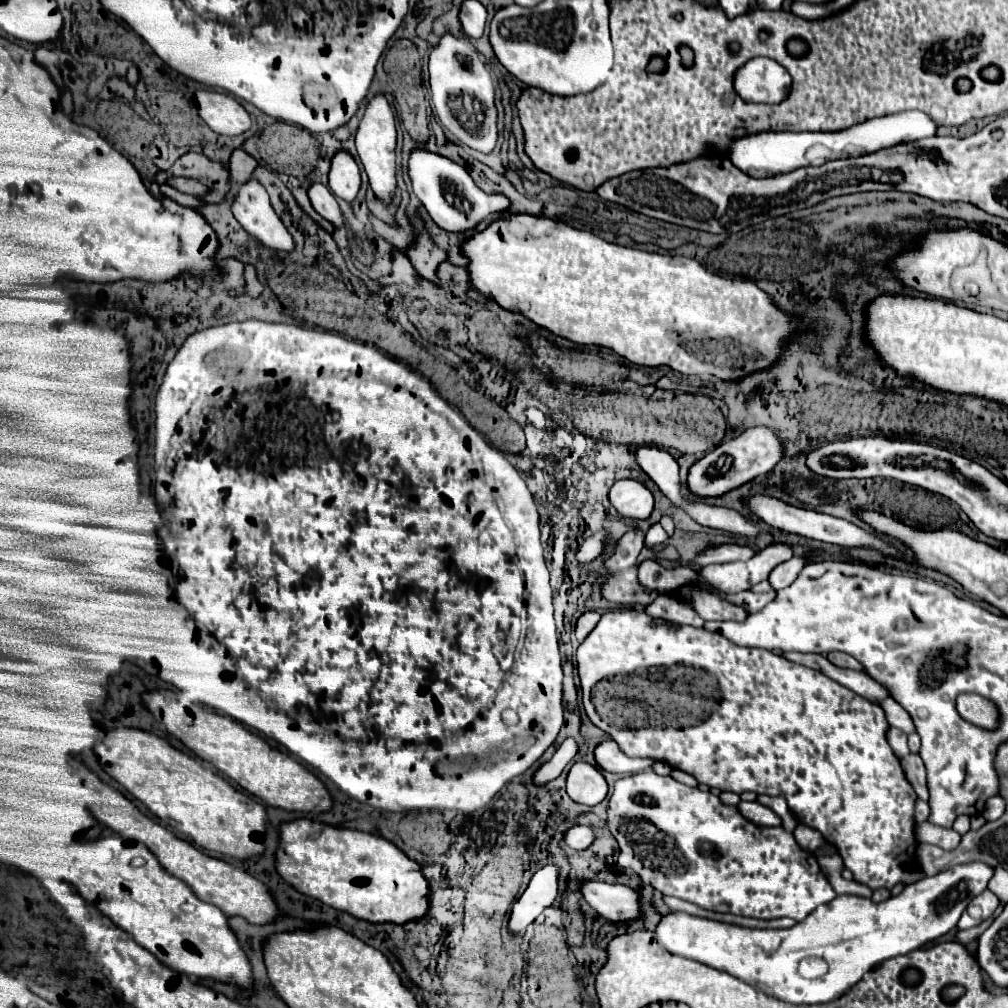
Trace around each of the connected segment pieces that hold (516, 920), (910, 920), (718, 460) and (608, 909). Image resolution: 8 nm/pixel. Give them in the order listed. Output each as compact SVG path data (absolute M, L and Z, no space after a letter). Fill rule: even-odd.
M547 864L533 874L527 890L513 904L513 912L511 912L511 920L509 920L509 928L511 928L513 936L519 930L527 928L531 922L535 922L535 918L545 908L555 904L555 900L559 898L557 878L559 878L557 864Z
M969 862L957 864L935 876L925 876L923 880L905 886L899 896L881 904L875 904L869 898L837 896L789 930L749 930L695 918L685 912L671 912L661 918L655 934L659 944L671 954L725 970L783 1002L825 1004L843 996L845 990L883 960L917 950L955 928L967 908L967 898L981 894L991 876L993 868L989 864ZM805 956L823 958L829 964L829 972L817 980L805 980L797 972L797 966Z
M751 428L739 434L737 438L731 438L723 444L719 444L715 450L707 452L701 460L697 460L687 474L687 488L695 498L717 498L723 496L751 480L755 480L761 474L767 474L783 456L779 438L769 428Z
M585 882L583 896L601 916L611 922L629 922L643 916L639 892L625 884Z

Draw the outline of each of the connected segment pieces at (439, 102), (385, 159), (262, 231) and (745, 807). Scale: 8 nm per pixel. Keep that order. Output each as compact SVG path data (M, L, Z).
M445 34L429 56L431 102L439 122L463 144L477 152L491 154L497 144L495 88L487 66L469 40Z
M379 94L375 96L369 106L367 112L359 124L357 130L357 152L359 152L359 160L365 168L365 174L369 178L369 186L375 192L377 200L383 202L385 206L395 204L395 190L397 190L397 128L395 128L395 116L391 106L387 104L385 96Z
M255 178L239 188L231 202L231 212L235 220L267 248L279 252L289 252L295 248L291 234L269 204L269 194Z
M741 802L737 808L753 824L759 824L759 826L779 826L781 824L781 818L773 810L769 810L767 806L763 806L759 802Z

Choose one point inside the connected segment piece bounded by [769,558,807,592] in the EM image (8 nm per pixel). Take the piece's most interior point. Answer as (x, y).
(784, 574)

